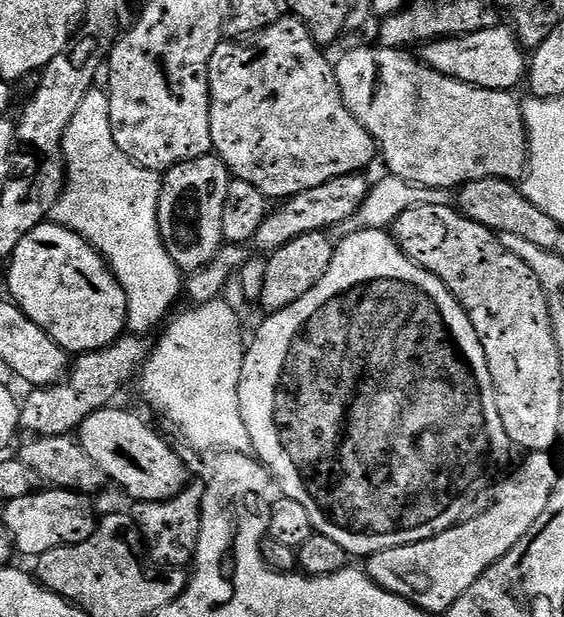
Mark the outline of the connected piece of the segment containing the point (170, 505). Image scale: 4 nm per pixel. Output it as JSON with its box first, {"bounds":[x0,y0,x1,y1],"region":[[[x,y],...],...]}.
{"bounds":[129,482,203,569],"region":[[[194,482],[188,483],[183,491],[177,493],[171,500],[141,500],[130,506],[132,508],[129,508],[129,514],[135,519],[135,526],[155,563],[163,565],[164,568],[186,569],[194,561],[203,513],[203,489],[198,483],[196,485]]]}

